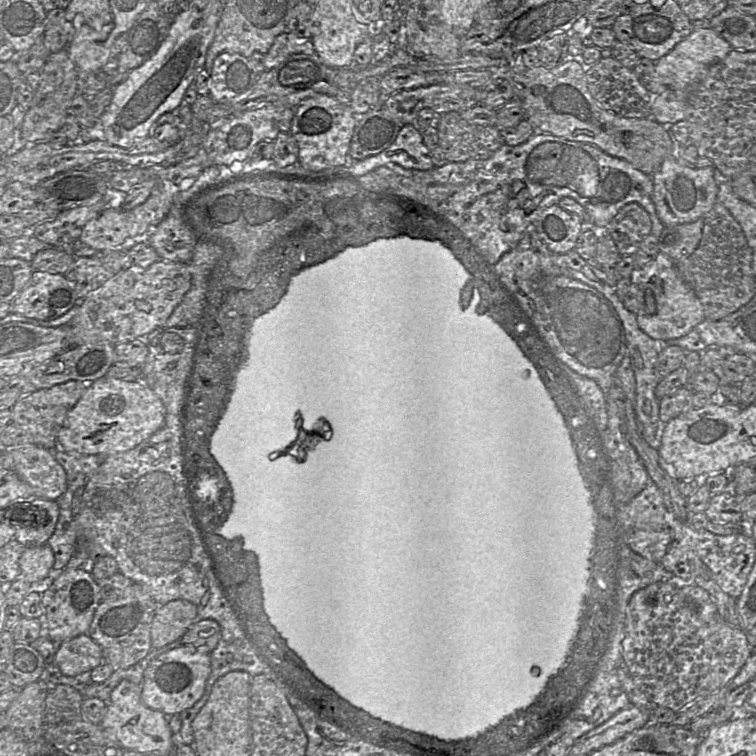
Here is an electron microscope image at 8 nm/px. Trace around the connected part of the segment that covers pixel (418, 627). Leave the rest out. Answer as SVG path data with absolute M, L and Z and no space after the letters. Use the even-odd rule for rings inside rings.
M408 237L378 239L362 247L348 247L335 258L304 269L291 279L288 290L280 302L253 322L248 340L248 357L238 371L233 395L211 440L211 453L225 471L234 495L233 508L221 528L221 534L227 539L242 537L244 550L251 550L257 555L265 612L270 622L286 639L287 644L321 681L351 704L397 726L444 740L476 737L515 710L529 706L547 679L563 664L576 634L582 603L587 593L589 559L596 525L591 494L579 472L578 460L561 413L546 391L533 364L523 355L516 343L489 316L476 313L479 299L477 291L473 293L469 308L461 309L459 294L468 280L469 273L441 243ZM532 666L541 667L541 675L534 677L531 674Z

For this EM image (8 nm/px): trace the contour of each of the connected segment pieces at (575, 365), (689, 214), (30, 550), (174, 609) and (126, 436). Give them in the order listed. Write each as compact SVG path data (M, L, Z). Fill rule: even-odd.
M525 232L518 244L506 252L495 264L503 283L518 298L539 331L556 355L575 372L593 379L606 393L612 386L614 375L627 354L626 334L622 319L612 301L602 292L564 275L549 276L541 268L534 253L530 233Z
M673 156L665 158L652 175L653 202L657 214L665 226L694 222L706 214L717 202L718 182L714 178L714 167L695 168L681 165Z
M47 544L26 547L19 559L19 577L37 585L48 576L53 564L54 553Z
M174 600L158 606L151 623L151 647L159 649L180 641L195 621L196 607L186 600Z
M104 375L87 384L81 398L68 412L57 436L57 446L87 455L125 452L159 430L165 415L162 400L142 380Z

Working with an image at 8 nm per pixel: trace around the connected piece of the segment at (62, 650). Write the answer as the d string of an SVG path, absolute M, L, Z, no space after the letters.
M81 634L59 644L54 657L54 663L61 673L71 677L89 674L102 662L102 650L88 634Z

